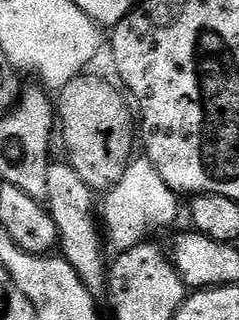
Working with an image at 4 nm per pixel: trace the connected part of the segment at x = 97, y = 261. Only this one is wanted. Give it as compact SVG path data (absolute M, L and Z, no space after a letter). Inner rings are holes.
M54 162L50 166L47 173L47 206L57 226L60 254L78 271L83 285L89 287L91 292L99 293L99 291L104 292L107 287L107 259L105 263L105 251L107 252L107 247L99 231L99 236L97 236L97 231L93 228L93 219L95 223L95 199L93 203L93 198L95 198L93 188L85 184L83 177L79 177L79 173L75 173L75 169L69 166L68 162Z

